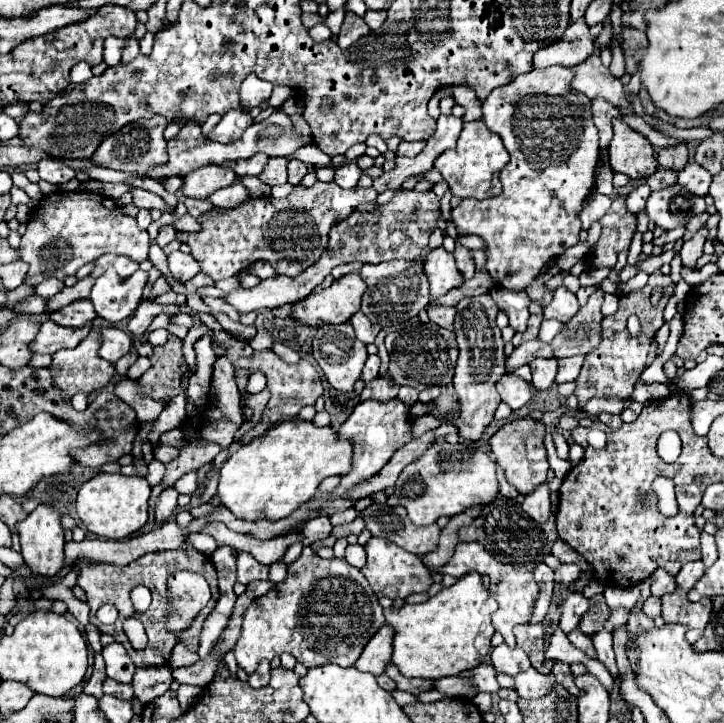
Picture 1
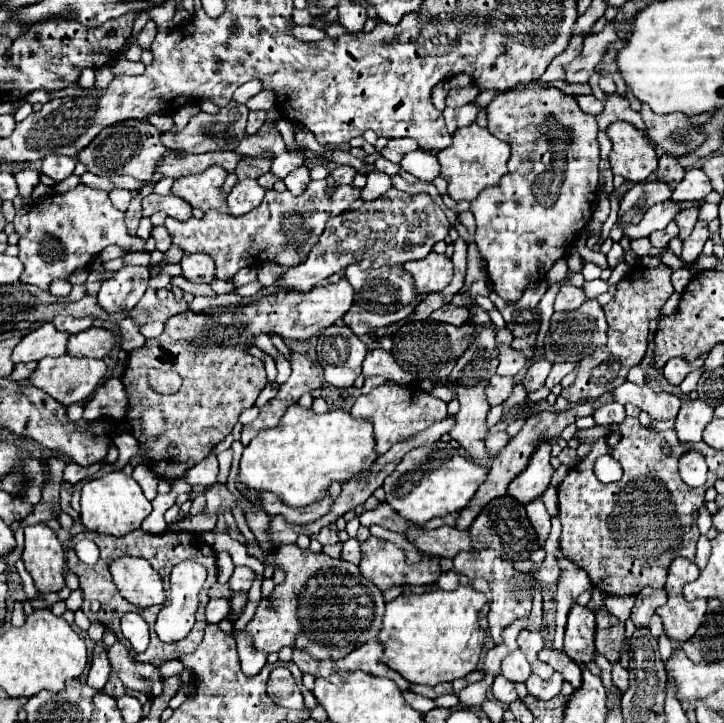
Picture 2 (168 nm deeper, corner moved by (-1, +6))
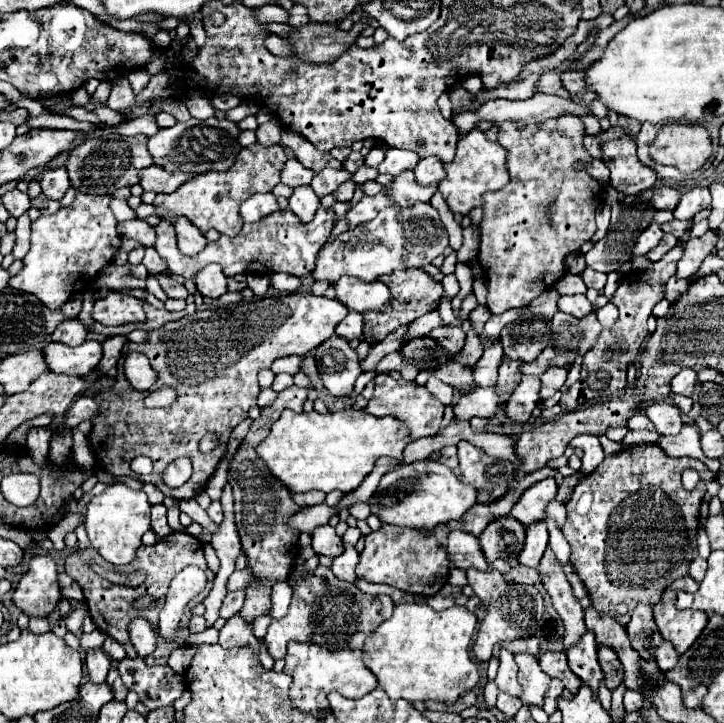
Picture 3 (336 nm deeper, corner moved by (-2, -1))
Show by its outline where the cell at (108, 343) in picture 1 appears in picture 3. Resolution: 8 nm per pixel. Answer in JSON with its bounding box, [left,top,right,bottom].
[43,340,101,376]

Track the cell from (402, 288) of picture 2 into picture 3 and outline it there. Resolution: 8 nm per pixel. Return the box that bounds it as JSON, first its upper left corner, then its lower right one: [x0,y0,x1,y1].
[335,276,389,312]

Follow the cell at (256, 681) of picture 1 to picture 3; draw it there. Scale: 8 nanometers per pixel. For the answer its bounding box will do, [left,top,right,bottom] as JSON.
[219,614,259,656]

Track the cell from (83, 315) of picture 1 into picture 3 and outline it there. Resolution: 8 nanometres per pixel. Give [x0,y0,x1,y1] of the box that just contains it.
[51,320,87,346]

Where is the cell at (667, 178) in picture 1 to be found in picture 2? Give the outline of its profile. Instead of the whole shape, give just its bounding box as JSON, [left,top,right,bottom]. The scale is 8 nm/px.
[618,181,672,225]

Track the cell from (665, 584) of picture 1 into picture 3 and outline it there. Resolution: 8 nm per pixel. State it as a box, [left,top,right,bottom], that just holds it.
[625,604,663,660]

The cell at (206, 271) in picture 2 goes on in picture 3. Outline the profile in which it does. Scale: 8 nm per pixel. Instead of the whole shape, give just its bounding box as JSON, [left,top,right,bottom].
[195,264,227,298]

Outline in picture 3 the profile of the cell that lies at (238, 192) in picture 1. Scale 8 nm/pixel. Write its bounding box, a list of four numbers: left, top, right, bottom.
[241,194,279,222]

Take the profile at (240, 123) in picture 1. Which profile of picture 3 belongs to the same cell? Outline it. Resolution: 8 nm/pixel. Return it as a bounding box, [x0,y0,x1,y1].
[147,118,241,174]

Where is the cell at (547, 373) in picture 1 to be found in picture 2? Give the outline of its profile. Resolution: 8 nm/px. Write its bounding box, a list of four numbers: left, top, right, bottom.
[524,359,552,391]

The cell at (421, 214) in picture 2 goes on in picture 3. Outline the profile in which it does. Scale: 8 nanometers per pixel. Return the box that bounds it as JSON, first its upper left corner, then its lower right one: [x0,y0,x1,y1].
[313,204,449,284]

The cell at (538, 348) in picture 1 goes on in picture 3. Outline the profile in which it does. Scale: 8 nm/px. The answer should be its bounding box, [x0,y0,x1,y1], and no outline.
[473,336,503,388]

